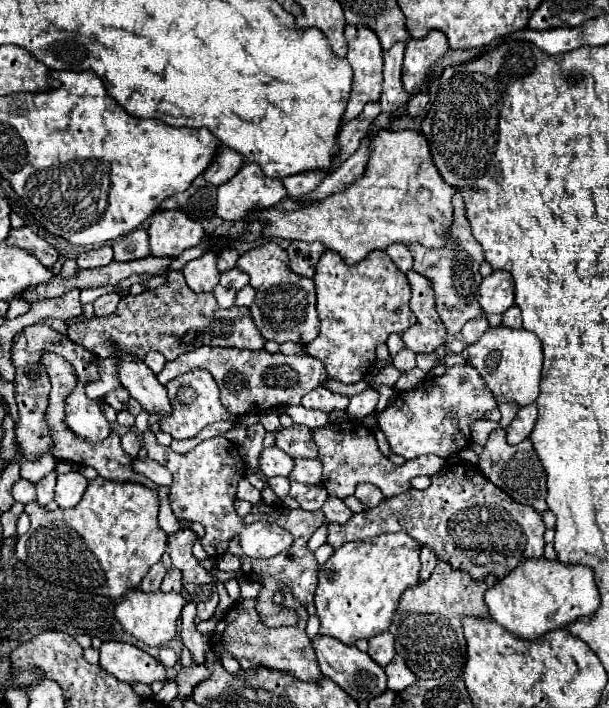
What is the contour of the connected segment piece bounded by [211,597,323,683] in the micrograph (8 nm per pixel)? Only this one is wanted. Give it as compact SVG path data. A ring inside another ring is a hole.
M293 597L289 605L283 606L295 610L299 617L297 625L281 627L281 629L265 629L265 623L261 621L255 605L257 605L257 599L243 599L243 601L237 601L227 611L227 615L217 623L215 631L211 633L211 635L215 635L213 649L219 649L219 653L223 653L223 651L231 653L239 661L241 669L245 669L245 671L253 669L253 667L267 667L267 669L289 673L301 681L317 683L323 677L323 673L319 669L311 641L309 641L309 637L299 637L299 635L307 635L305 623L308 621L309 614L306 607Z

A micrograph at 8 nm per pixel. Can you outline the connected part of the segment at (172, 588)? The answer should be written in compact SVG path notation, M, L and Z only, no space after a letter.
M169 569L163 583L161 583L161 589L165 593L181 593L183 589L183 583L181 583L181 571L179 569Z

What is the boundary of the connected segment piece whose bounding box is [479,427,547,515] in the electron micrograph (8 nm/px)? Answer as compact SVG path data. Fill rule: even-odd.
M495 429L489 435L489 441L485 445L483 455L479 457L479 467L483 471L483 475L495 483L499 489L503 489L511 499L515 499L517 503L523 505L531 505L537 513L545 513L547 505L545 505L545 497L547 497L547 485L545 485L545 469L531 445L529 439L525 439L519 445L509 445L507 437L505 437L505 429Z

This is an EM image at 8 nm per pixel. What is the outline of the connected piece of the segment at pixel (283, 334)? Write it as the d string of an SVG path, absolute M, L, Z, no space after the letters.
M267 241L243 253L237 261L237 269L247 273L251 277L251 287L257 289L257 301L251 305L251 317L257 323L261 335L277 343L293 341L307 345L309 341L313 341L313 337L317 337L319 329L315 311L315 285L313 279L293 273L287 265L287 253L275 241Z

